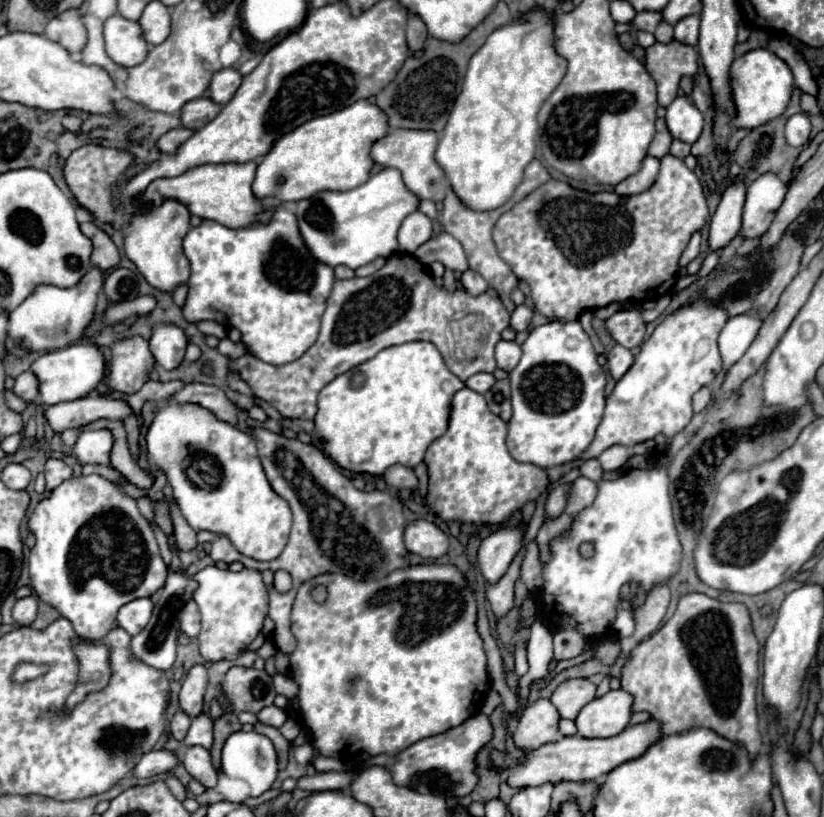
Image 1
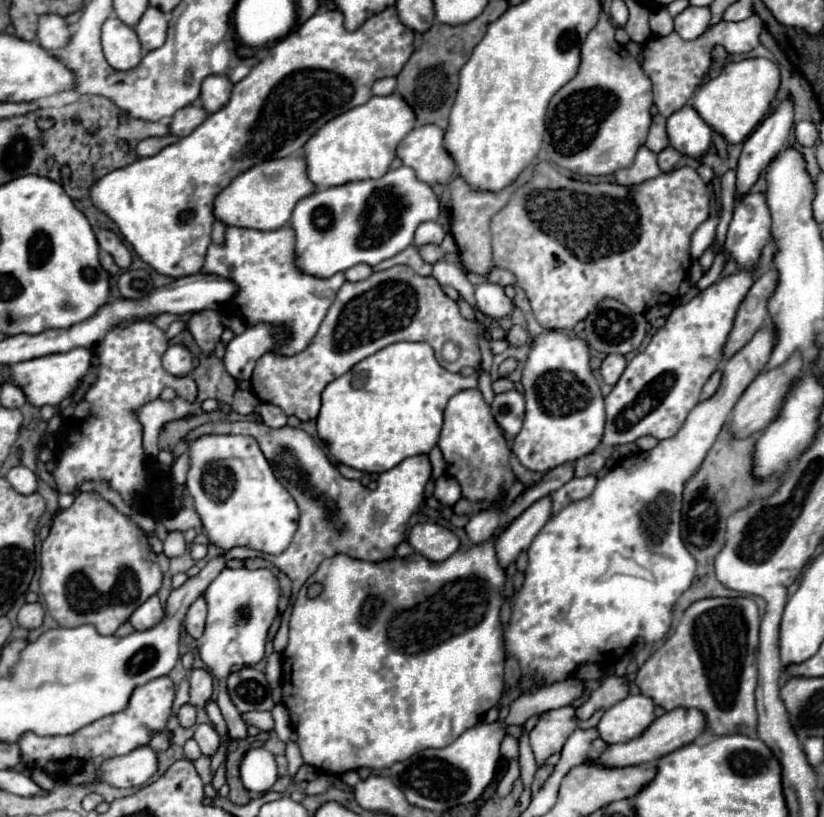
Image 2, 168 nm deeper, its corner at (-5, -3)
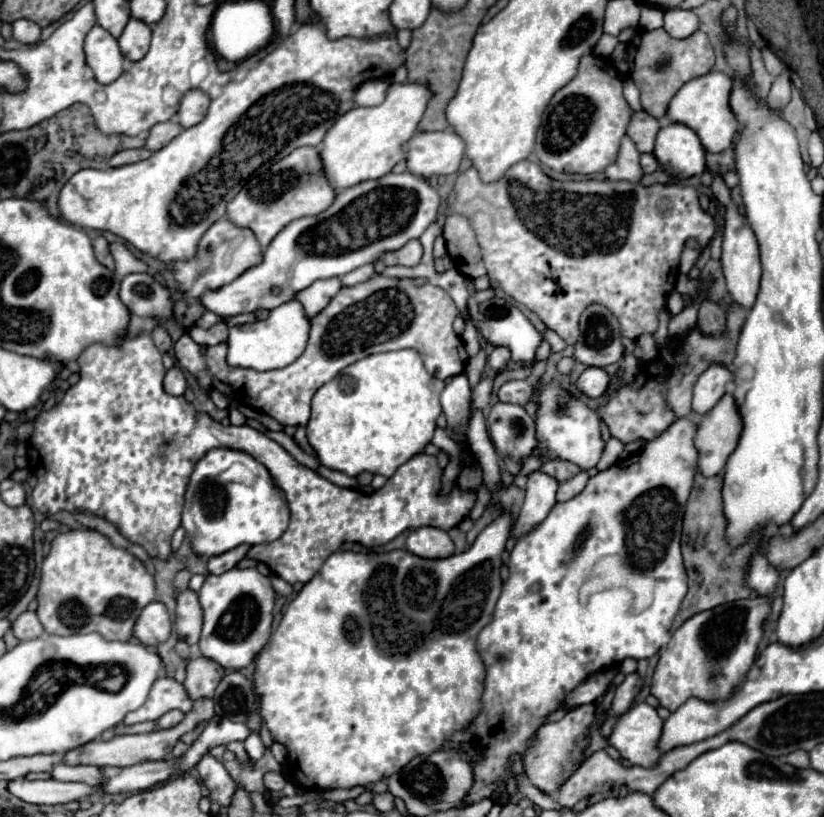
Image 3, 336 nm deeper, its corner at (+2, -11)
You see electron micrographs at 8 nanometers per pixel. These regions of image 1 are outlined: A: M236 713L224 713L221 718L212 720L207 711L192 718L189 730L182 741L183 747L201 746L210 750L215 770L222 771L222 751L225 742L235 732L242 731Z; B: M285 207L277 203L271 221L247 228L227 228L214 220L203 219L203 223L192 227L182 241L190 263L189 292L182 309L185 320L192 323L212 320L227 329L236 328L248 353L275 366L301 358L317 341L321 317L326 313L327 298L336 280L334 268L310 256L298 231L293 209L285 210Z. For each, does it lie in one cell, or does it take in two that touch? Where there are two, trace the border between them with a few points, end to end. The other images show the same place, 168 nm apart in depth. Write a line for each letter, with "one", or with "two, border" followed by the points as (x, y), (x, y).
A: two, border (214, 720), (213, 741), (210, 749)
B: one

